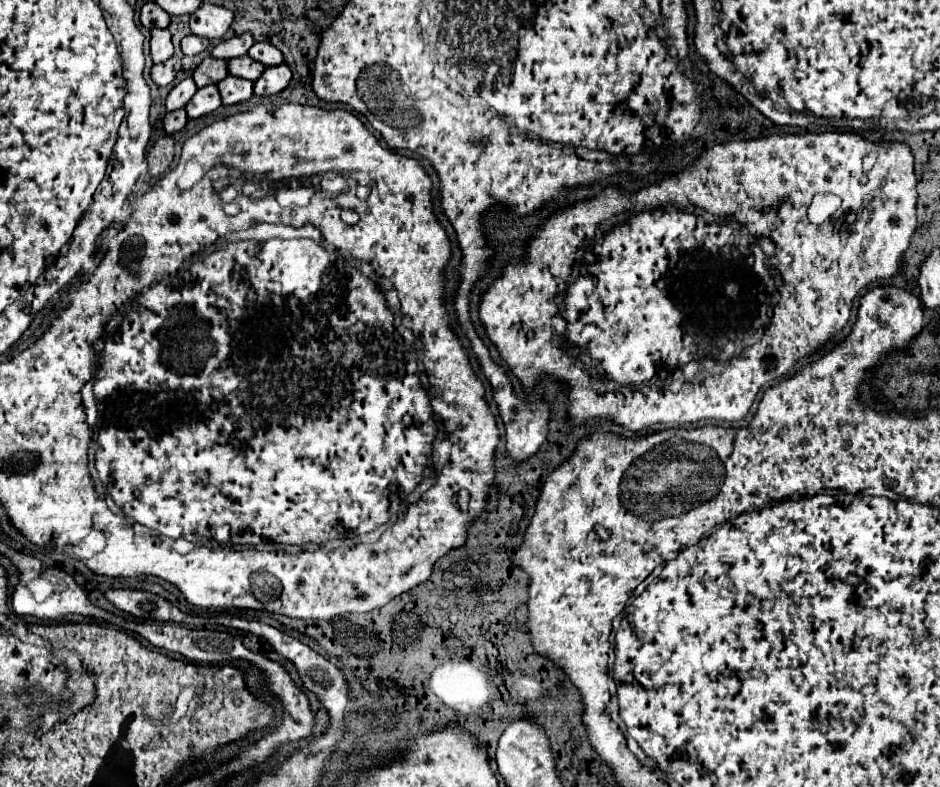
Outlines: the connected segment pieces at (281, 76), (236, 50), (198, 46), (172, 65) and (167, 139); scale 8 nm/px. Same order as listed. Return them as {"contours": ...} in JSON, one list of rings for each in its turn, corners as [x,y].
{"contours":[[[[283,62],[283,64],[277,64],[277,66],[269,66],[265,68],[265,72],[255,80],[255,88],[253,92],[257,96],[269,96],[269,94],[277,94],[281,92],[283,88],[287,88],[291,80],[291,70],[289,66]]],[[[239,34],[239,36],[233,36],[233,38],[227,38],[227,40],[221,40],[217,46],[213,46],[211,50],[211,56],[213,58],[223,58],[223,60],[231,60],[235,56],[243,56],[247,54],[247,50],[253,46],[253,36],[251,34]]],[[[195,34],[185,36],[185,38],[181,40],[181,50],[183,50],[183,54],[187,54],[187,56],[197,56],[197,54],[203,52],[207,46],[209,46],[209,40],[207,40],[207,38],[199,38],[199,36],[195,36]]],[[[171,56],[167,62],[161,62],[161,64],[153,64],[151,68],[151,78],[155,84],[159,86],[167,86],[175,80],[177,72],[181,70],[181,60],[177,56]]],[[[161,134],[155,140],[155,144],[151,146],[151,150],[147,154],[147,162],[149,162],[149,174],[153,178],[167,172],[173,162],[173,136]]]]}

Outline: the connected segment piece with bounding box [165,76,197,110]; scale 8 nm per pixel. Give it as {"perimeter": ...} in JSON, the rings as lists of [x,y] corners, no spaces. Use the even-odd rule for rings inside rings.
{"perimeter":[[[189,76],[189,78],[185,78],[185,80],[181,80],[181,82],[177,82],[177,84],[173,86],[173,90],[169,92],[167,100],[165,100],[167,110],[183,108],[183,106],[193,98],[193,94],[195,94],[195,92],[197,92],[197,86],[195,86],[195,82],[193,82],[193,78],[191,78],[191,76]]]}

